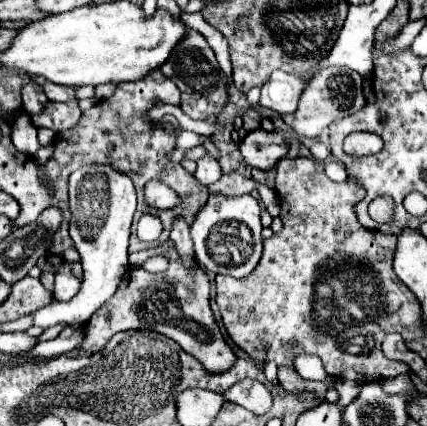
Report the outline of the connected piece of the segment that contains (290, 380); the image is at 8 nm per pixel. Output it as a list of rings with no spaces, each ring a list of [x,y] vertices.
[[[279,367],[277,379],[281,381],[281,385],[285,385],[285,389],[287,389],[289,393],[309,389],[309,391],[315,391],[317,395],[325,397],[325,391],[327,391],[327,383],[321,383],[321,385],[319,385],[317,381],[307,381],[307,379],[299,377],[293,367]]]

